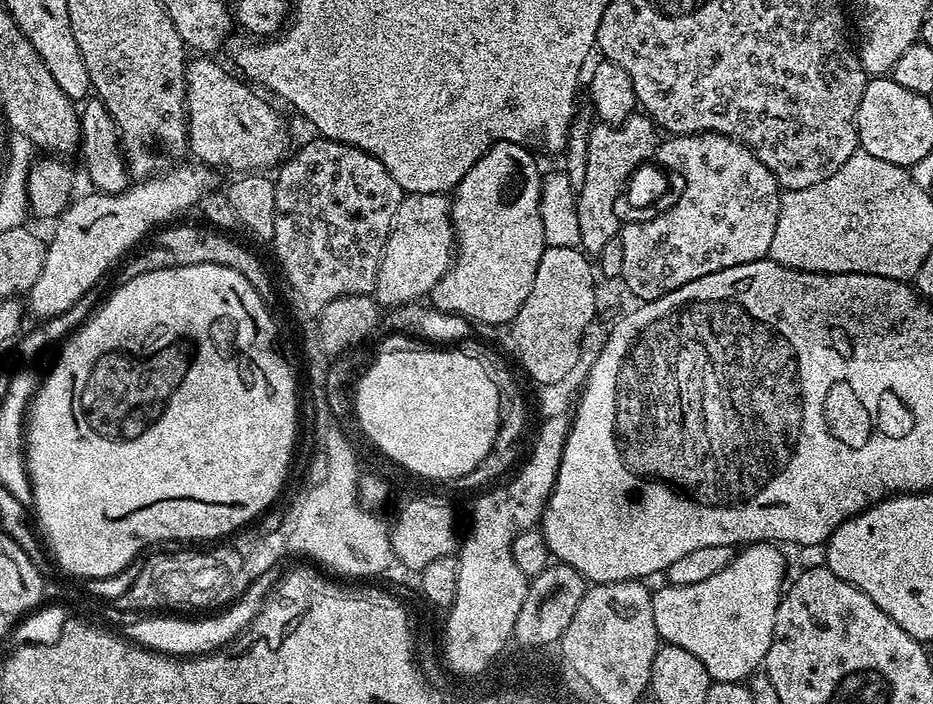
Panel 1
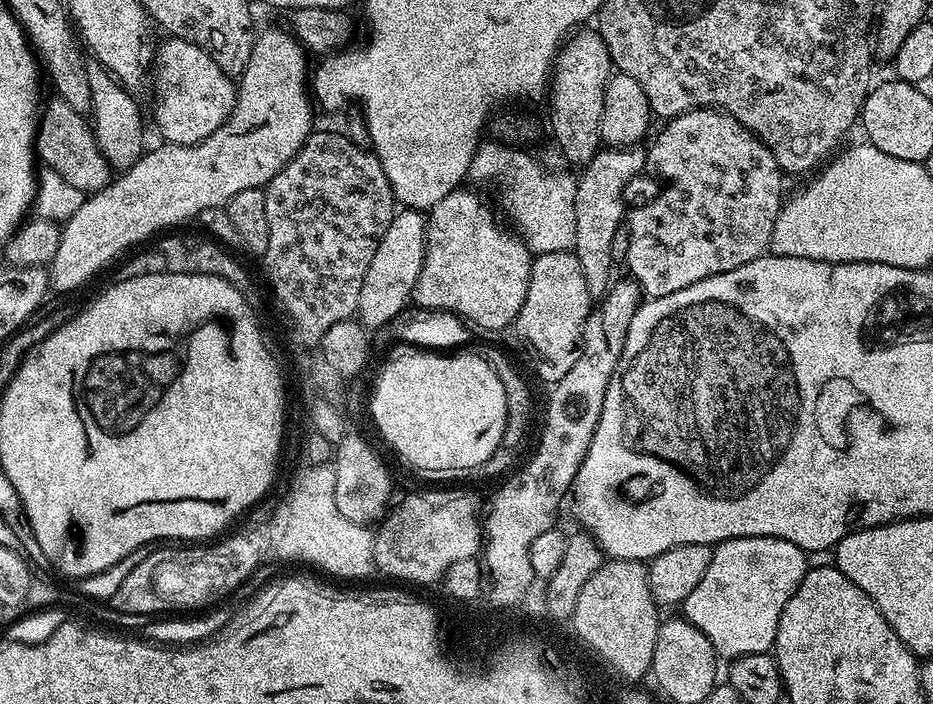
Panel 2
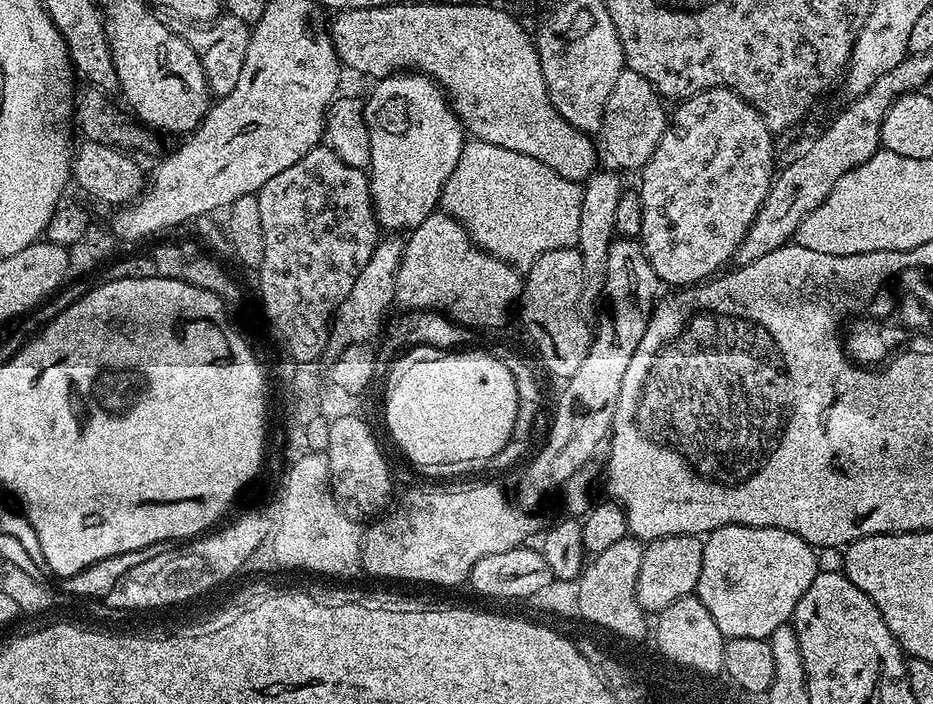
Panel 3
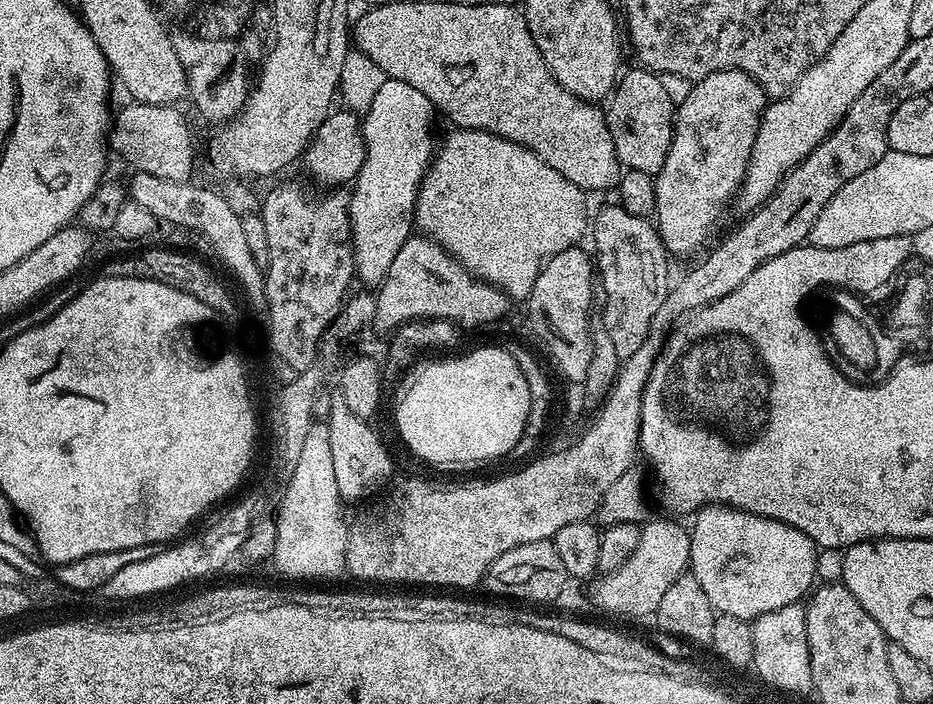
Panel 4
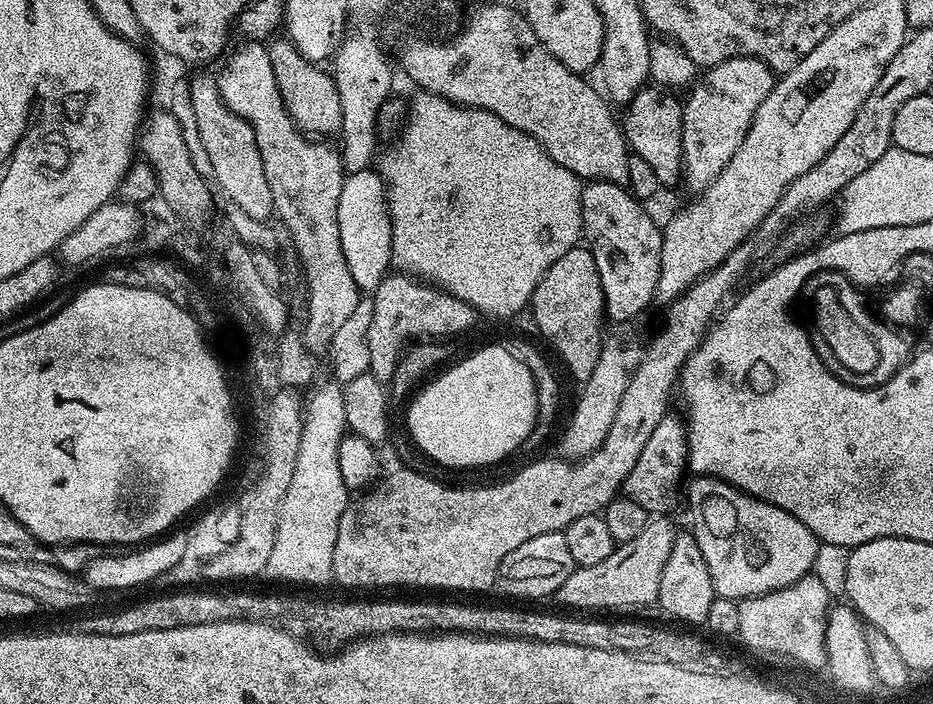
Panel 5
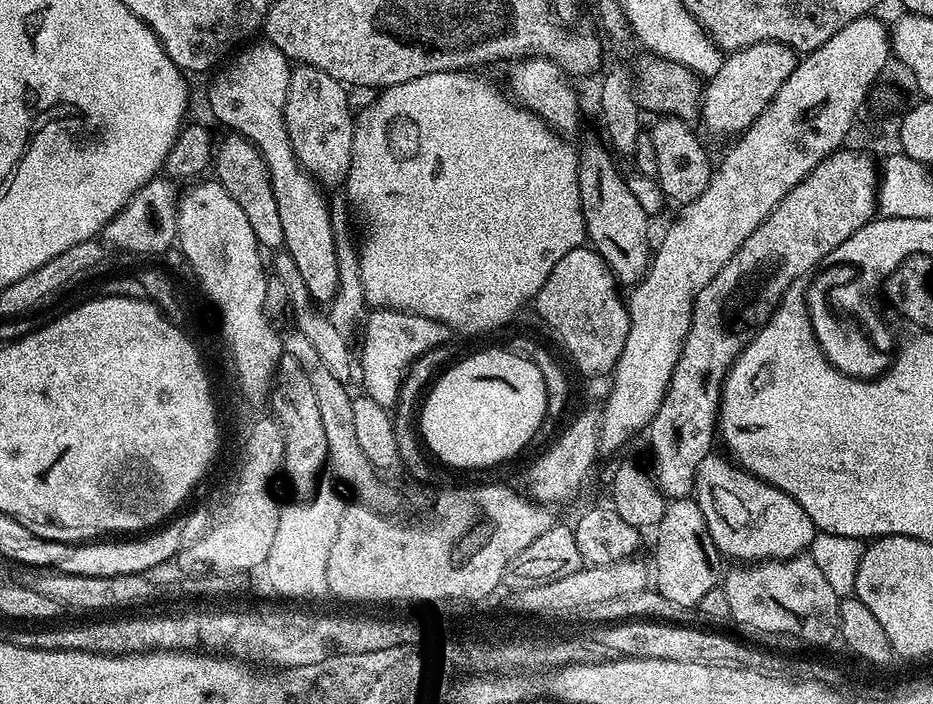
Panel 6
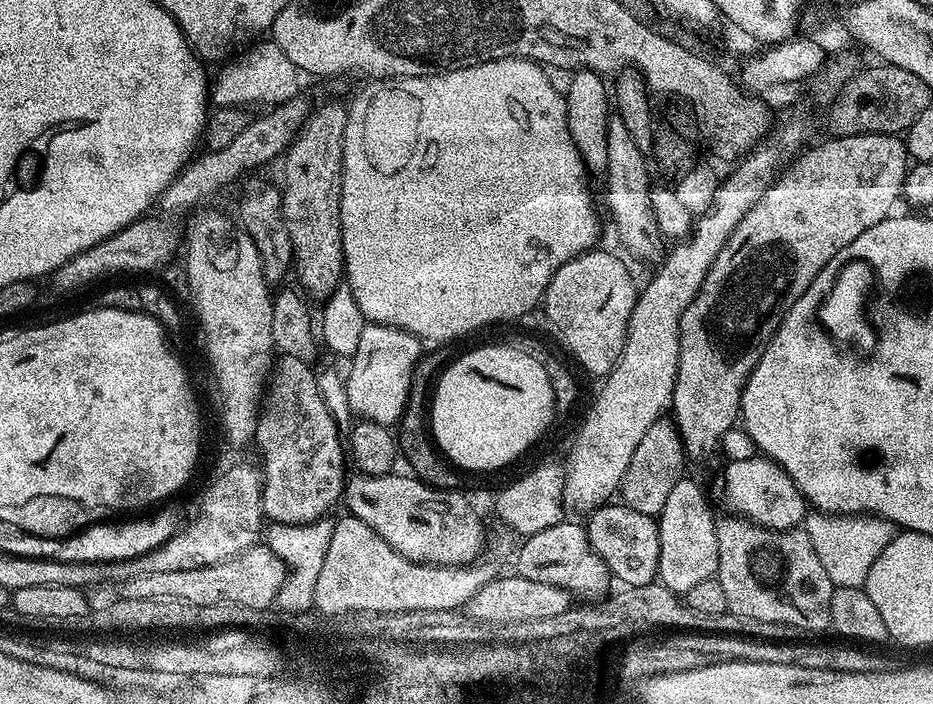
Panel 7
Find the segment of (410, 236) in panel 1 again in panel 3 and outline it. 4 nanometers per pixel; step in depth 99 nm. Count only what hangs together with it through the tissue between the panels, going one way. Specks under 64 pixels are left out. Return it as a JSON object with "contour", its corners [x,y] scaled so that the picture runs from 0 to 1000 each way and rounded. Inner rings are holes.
{"contour":[[[413,334],[400,355],[397,372],[388,378],[388,389],[379,395],[379,406],[375,411],[375,418],[371,418],[371,429],[367,429],[361,438],[352,467],[349,500],[353,507],[359,509],[367,503],[371,491],[392,489],[402,484],[408,476],[414,450],[417,447],[416,436],[421,436],[424,425],[424,391],[433,359],[433,345],[428,334]]]}

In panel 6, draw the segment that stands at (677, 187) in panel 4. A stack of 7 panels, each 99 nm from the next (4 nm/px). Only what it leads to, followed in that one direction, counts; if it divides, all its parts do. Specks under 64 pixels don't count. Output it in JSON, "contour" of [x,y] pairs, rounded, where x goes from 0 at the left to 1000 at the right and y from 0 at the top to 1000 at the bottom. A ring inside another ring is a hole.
{"contour":[[[818,57],[808,65],[792,68],[790,74],[781,74],[776,81],[774,94],[770,105],[758,109],[757,118],[752,125],[752,141],[750,143],[749,175],[755,175],[755,182],[763,193],[785,193],[788,195],[801,182],[821,156],[821,151],[834,134],[838,116],[851,105],[855,89],[855,75],[847,65],[835,63],[829,57]]]}

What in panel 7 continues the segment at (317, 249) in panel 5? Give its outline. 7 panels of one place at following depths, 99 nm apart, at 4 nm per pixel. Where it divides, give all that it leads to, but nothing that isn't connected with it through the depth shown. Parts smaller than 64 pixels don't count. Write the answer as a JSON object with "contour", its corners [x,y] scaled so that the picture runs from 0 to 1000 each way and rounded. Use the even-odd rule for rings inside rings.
{"contour":[[[290,57],[275,58],[245,84],[225,125],[226,143],[233,151],[265,152],[281,148],[283,153],[296,152],[319,134],[320,101],[302,68]]]}

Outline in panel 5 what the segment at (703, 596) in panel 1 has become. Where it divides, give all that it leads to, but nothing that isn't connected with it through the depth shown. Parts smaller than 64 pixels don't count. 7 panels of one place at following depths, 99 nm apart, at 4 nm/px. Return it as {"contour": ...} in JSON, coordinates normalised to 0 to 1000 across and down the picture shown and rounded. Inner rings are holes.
{"contour":[[[746,676],[743,683],[735,693],[735,710],[737,705],[742,739],[746,743],[740,756],[746,763],[752,793],[757,793],[757,804],[761,804],[761,821],[768,847],[790,855],[802,852],[806,847],[838,838],[870,813],[880,771],[844,722],[835,722],[823,710],[800,702],[767,676]]]}

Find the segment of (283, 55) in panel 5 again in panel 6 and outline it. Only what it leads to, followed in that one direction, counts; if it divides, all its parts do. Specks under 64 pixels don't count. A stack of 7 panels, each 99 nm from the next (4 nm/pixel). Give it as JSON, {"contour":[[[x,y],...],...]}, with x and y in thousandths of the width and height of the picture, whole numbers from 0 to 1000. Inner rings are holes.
{"contour":[[[330,92],[312,98],[310,129],[304,153],[305,179],[319,232],[346,263],[364,263],[372,254],[377,234],[379,159],[375,156],[372,124],[348,101]]]}

